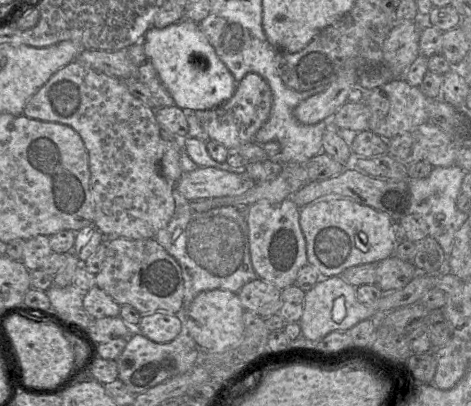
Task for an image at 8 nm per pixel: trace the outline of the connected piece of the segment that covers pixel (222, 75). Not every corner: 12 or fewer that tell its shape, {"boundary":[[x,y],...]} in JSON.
{"boundary":[[198,24],[151,27],[146,58],[184,111],[226,102],[238,82]]}

